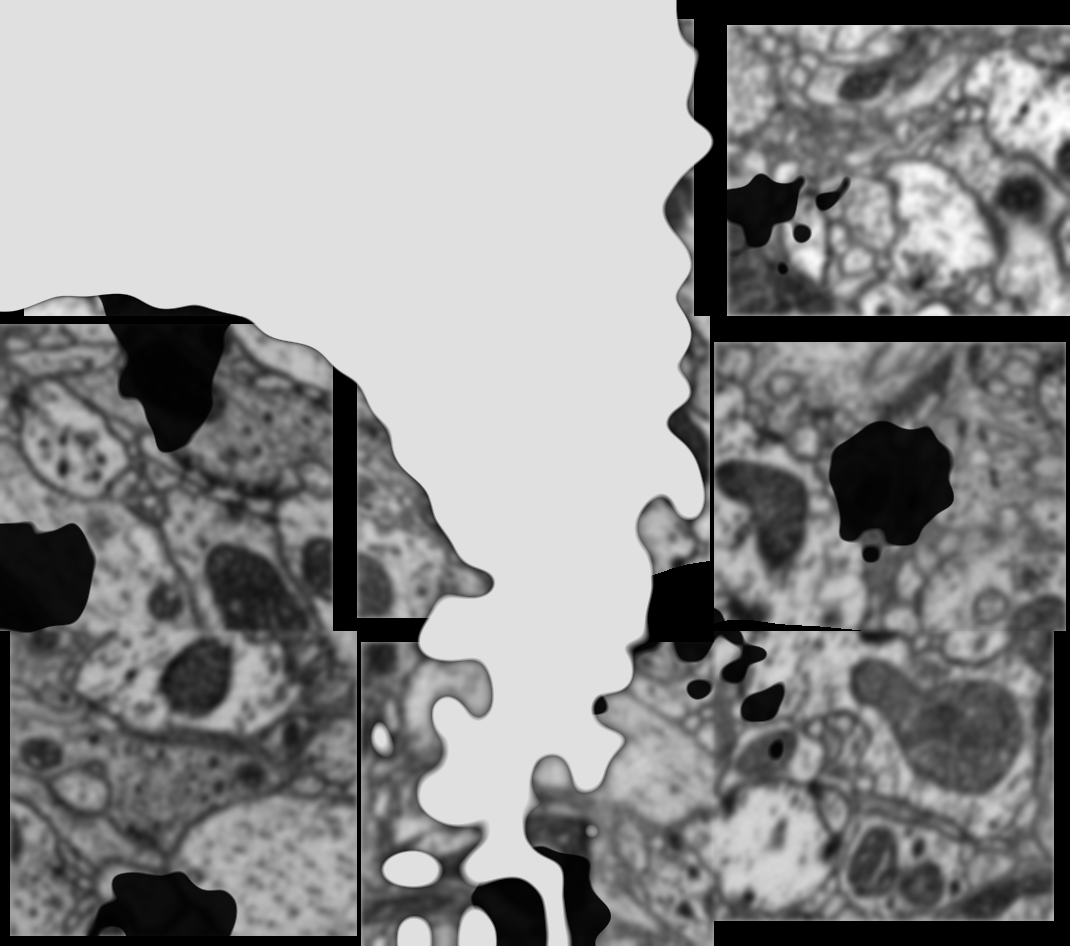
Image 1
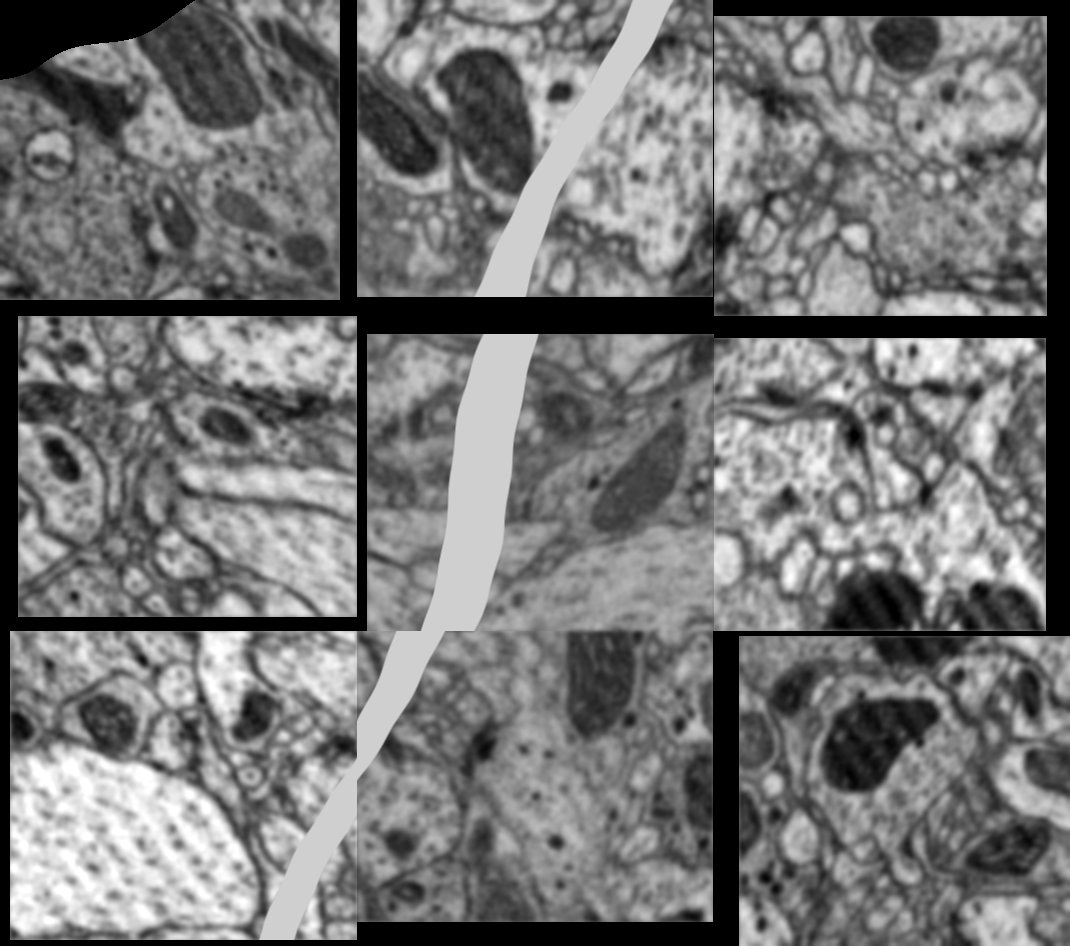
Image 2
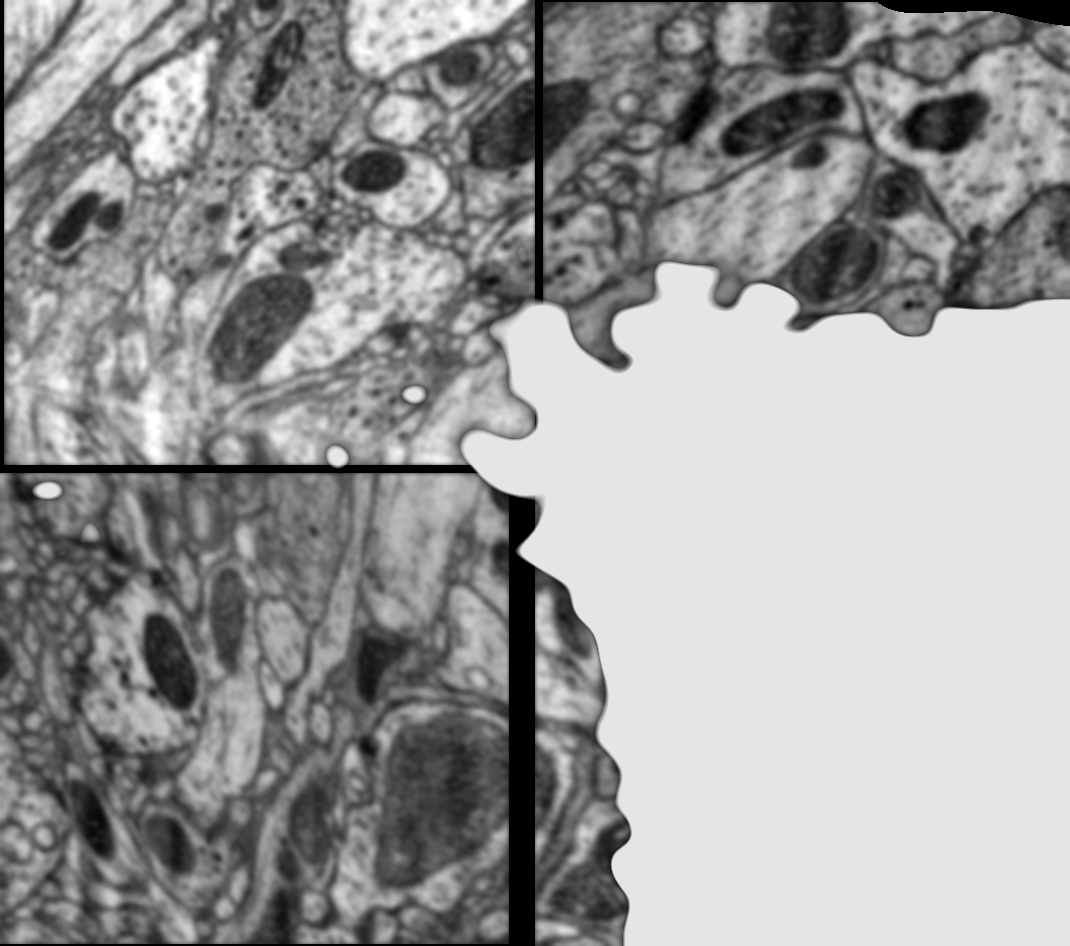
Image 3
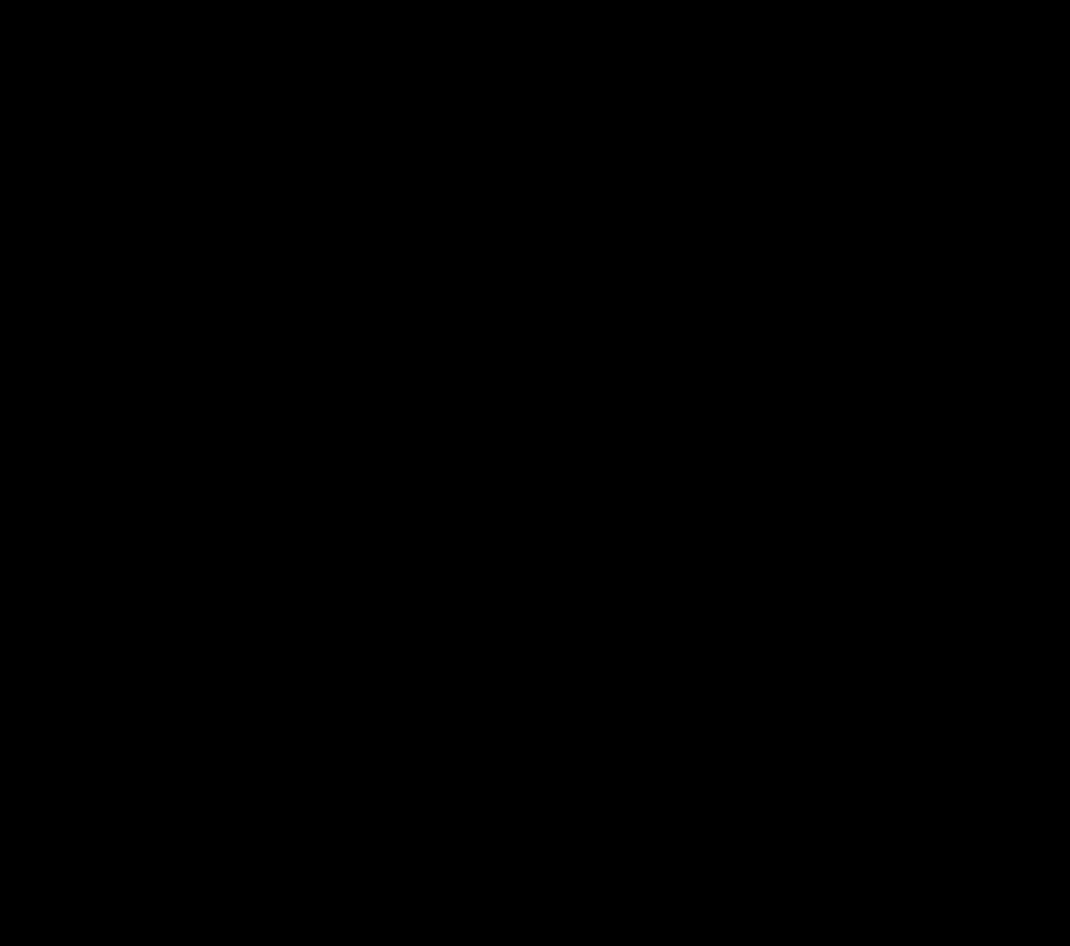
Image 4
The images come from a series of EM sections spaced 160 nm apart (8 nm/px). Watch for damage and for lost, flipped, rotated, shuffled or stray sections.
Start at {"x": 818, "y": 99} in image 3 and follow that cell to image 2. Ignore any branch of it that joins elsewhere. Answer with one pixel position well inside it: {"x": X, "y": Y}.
{"x": 63, "y": 470}

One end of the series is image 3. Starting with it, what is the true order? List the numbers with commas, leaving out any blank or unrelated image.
3, 1, 2

